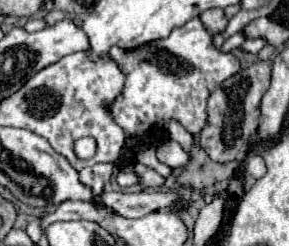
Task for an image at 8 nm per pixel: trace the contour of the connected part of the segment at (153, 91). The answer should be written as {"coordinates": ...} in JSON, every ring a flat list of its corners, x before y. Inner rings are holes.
{"coordinates":[[198,18,176,28,168,38,140,46,138,50,126,52,122,48,112,48,110,58,126,72,126,86,122,96,110,106,116,124,120,124,126,136,146,136,154,132,154,124,166,118,178,120,190,134,200,132,206,124,206,100,214,88,218,88,226,78,234,76,240,62,232,54,222,54,212,46,210,32,202,26],[162,56,174,56,180,70,164,70,158,62]]}

